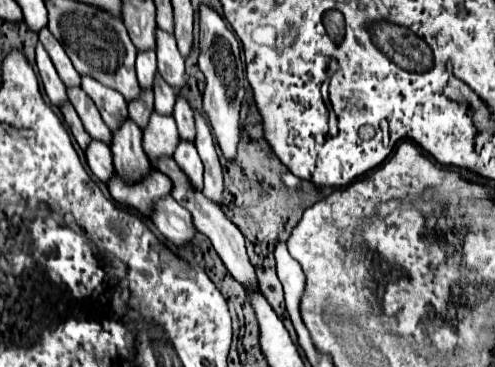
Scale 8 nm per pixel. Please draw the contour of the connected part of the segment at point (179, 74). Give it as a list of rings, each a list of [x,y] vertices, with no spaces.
[[[157,31],[157,61],[159,61],[159,75],[177,91],[181,91],[187,85],[185,79],[185,59],[181,57],[175,37]]]

